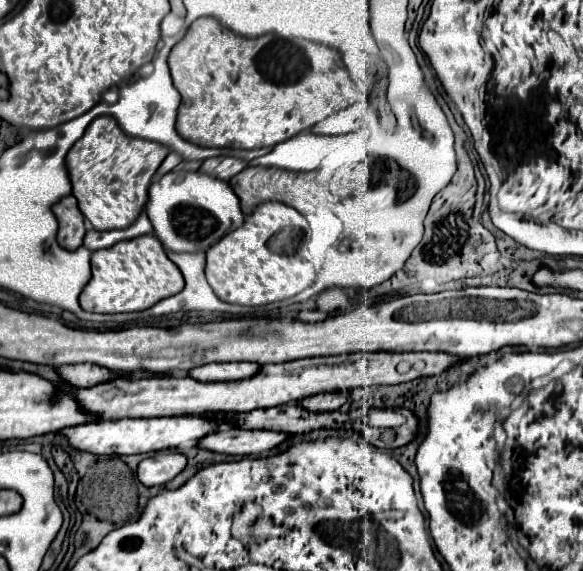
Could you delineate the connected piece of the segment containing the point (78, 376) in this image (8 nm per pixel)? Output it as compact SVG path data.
M69 364L69 366L57 366L57 372L61 374L61 378L73 386L79 388L87 388L93 384L101 384L105 380L117 378L121 374L111 372L107 368L101 368L97 364Z

